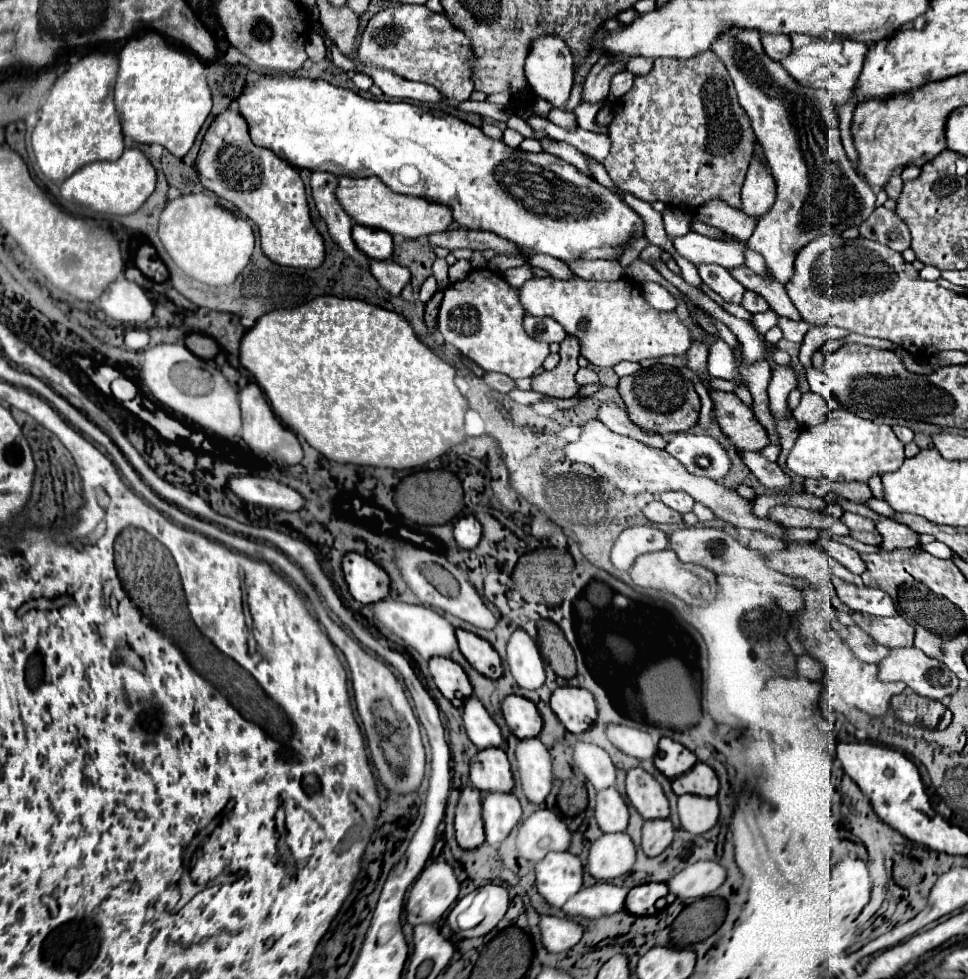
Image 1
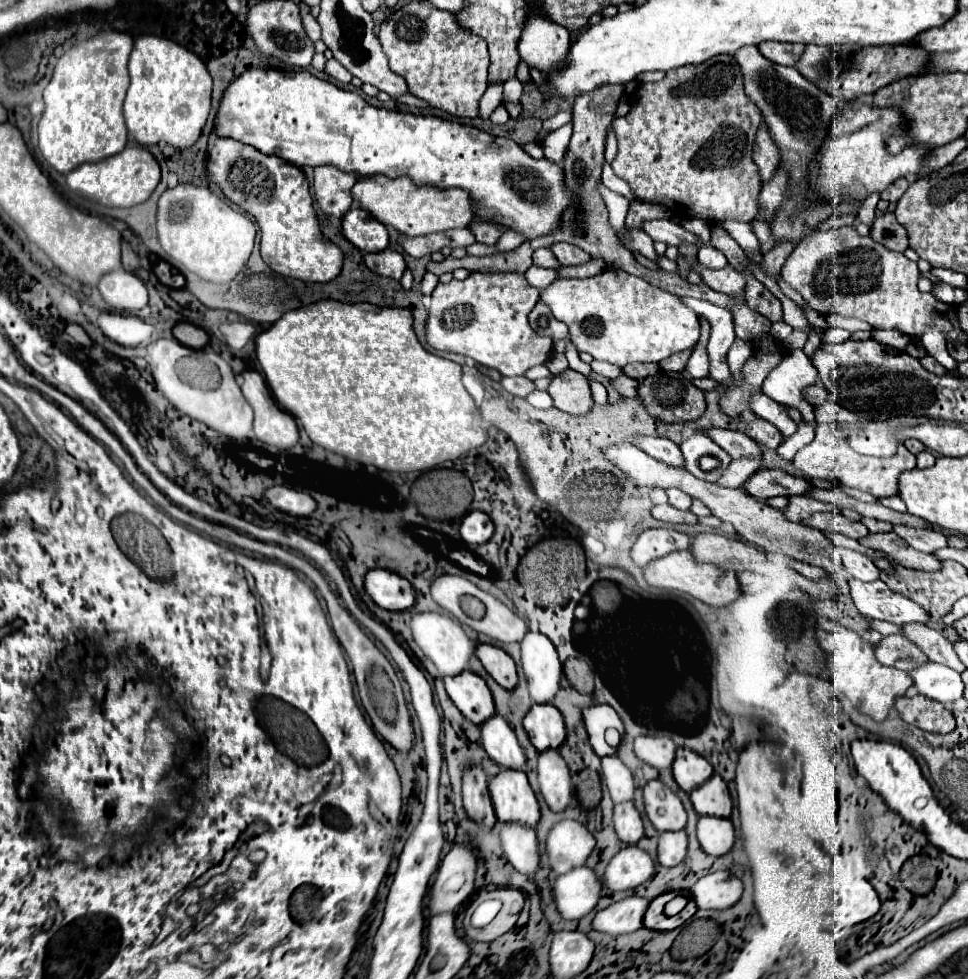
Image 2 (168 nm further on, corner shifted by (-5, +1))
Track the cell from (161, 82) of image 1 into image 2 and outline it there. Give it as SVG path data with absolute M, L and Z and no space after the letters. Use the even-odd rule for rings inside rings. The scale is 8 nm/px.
M139 35L129 57L129 89L123 103L129 133L141 145L165 141L175 149L197 143L211 111L211 75L189 49L157 35Z

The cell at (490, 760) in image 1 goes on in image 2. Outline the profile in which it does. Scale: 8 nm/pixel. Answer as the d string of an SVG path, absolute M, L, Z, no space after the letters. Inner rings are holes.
M501 769L489 779L489 791L497 819L521 821L531 827L539 821L539 805L523 771Z

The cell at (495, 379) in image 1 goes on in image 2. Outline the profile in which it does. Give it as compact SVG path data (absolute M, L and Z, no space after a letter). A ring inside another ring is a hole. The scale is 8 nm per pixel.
M503 377L499 383L503 385L505 391L509 391L511 395L517 395L517 397L527 397L535 389L533 381L527 377Z

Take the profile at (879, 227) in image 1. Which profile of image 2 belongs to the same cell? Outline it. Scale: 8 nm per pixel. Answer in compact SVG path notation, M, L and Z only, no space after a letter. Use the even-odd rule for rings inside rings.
M885 211L883 215L877 215L871 225L871 237L873 241L885 245L891 251L903 253L909 247L909 235L903 225L895 219L891 211Z

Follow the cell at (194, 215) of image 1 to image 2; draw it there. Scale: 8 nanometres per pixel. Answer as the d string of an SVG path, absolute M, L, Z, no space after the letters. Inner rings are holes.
M177 185L159 199L157 235L167 255L183 263L191 273L211 283L229 283L243 269L255 245L255 225L243 213L231 209L207 187Z

